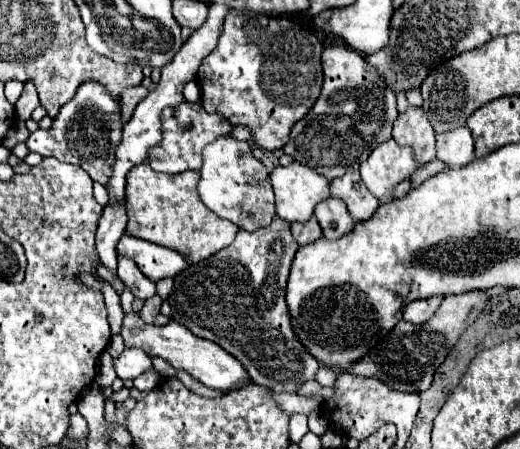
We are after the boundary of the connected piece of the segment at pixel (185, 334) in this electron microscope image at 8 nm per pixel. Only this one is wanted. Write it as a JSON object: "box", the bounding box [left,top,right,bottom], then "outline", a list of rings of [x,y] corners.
{"box":[122,312,250,390],"outline":[[[132,312],[132,314],[124,316],[122,338],[124,338],[126,348],[142,348],[152,358],[154,356],[164,358],[170,366],[174,366],[176,370],[188,372],[194,380],[198,380],[200,384],[204,384],[208,388],[228,390],[228,388],[236,386],[238,382],[244,382],[244,384],[250,382],[246,370],[242,368],[242,364],[232,354],[228,354],[226,350],[222,350],[218,344],[214,344],[210,340],[194,336],[188,328],[178,324],[176,320],[170,320],[166,326],[156,326],[156,324],[146,326],[140,320],[140,316],[136,312]]]}

